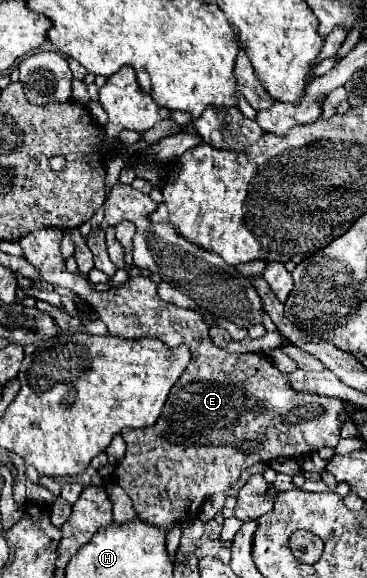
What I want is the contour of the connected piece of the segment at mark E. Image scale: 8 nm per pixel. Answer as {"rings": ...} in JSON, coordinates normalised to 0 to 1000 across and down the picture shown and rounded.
{"rings":[[[117,394],[74,405],[52,415],[68,446],[106,464],[112,484],[188,498],[221,519],[232,519],[264,547],[292,561],[302,581],[324,585],[428,585],[455,599],[504,595],[520,606],[520,626],[499,651],[466,671],[455,696],[433,727],[417,737],[357,744],[341,740],[330,754],[341,758],[346,782],[341,792],[313,810],[313,834],[346,851],[362,869],[379,896],[444,920],[460,920],[477,910],[510,907],[542,893],[553,869],[580,855],[619,855],[651,830],[651,824],[689,806],[695,799],[738,799],[744,792],[782,789],[809,792],[837,782],[864,782],[880,772],[918,772],[924,765],[924,734],[956,720],[956,702],[935,699],[924,689],[880,689],[842,678],[809,678],[782,661],[782,651],[755,640],[755,633],[733,623],[728,612],[711,609],[668,609],[640,612],[613,602],[580,595],[569,581],[569,561],[542,554],[542,543],[526,536],[488,533],[466,522],[450,522],[428,509],[428,491],[406,478],[351,481],[346,491],[292,502],[259,505],[243,498],[243,488],[221,478],[188,474],[172,460],[166,422],[172,401],[155,394]]]}

